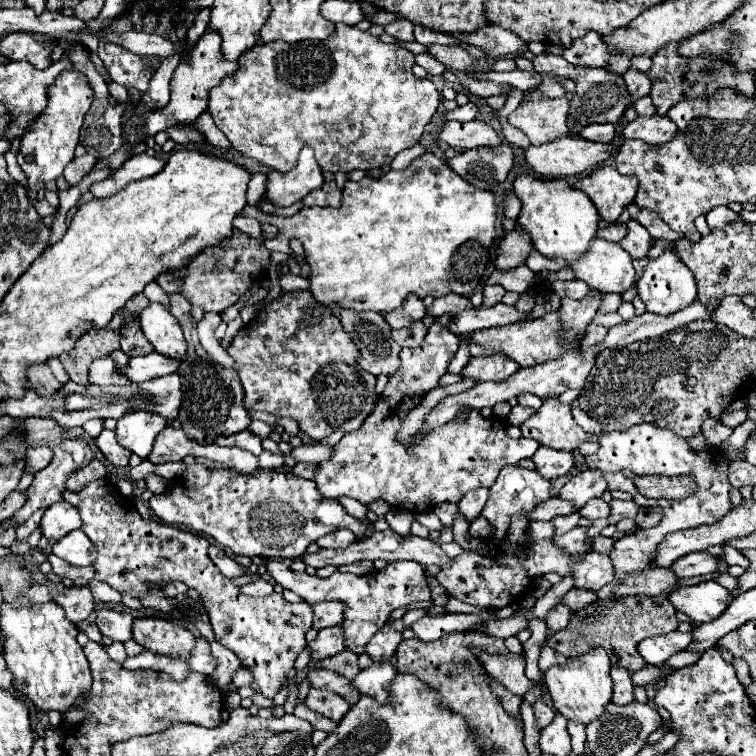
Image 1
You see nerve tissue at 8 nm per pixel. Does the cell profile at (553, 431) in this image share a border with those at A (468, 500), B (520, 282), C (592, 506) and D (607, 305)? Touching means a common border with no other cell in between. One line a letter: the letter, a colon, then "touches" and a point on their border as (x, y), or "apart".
A: apart
B: apart
C: apart
D: apart

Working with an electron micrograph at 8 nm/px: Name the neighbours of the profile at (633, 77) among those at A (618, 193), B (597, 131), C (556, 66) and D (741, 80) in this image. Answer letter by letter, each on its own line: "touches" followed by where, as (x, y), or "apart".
A: apart
B: apart
C: touches (627, 91)
D: touches (650, 83)

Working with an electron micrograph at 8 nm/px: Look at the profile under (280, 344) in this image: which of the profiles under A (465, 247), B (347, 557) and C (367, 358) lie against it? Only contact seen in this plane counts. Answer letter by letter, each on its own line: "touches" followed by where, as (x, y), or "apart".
A: touches (312, 297)
B: apart
C: touches (357, 348)

